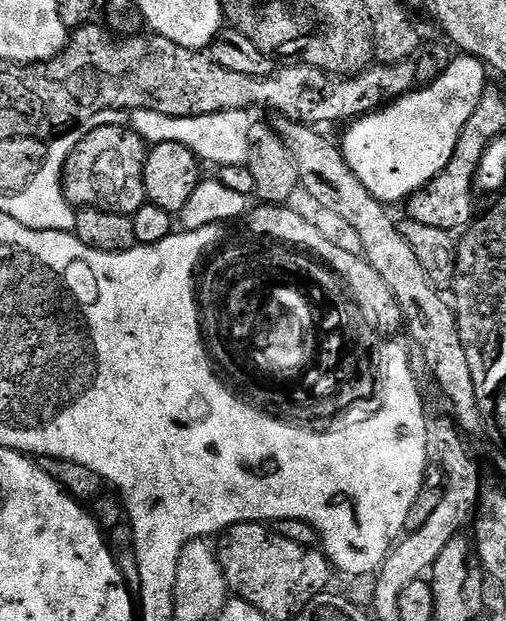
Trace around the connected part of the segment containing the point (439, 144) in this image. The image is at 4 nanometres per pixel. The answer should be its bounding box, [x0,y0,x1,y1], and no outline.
[340,54,488,203]

